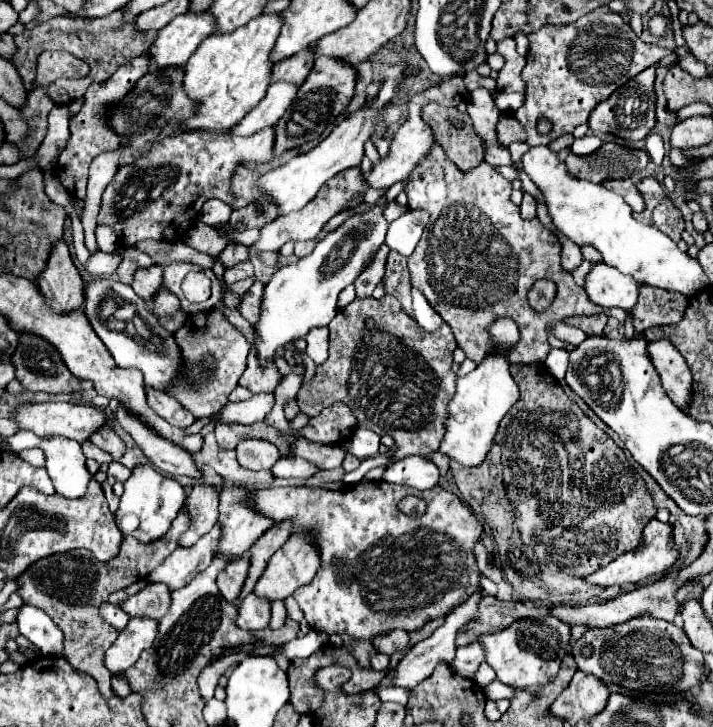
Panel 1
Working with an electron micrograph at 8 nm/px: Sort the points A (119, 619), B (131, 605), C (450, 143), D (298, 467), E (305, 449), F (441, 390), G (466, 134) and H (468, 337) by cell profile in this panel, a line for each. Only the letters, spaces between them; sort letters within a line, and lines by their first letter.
A
B
C G
D
E
F
H

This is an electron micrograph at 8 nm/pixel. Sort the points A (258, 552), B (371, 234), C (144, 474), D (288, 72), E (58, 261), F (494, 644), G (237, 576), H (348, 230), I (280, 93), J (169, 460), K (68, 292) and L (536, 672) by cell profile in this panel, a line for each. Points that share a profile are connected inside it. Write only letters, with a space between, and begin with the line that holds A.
A
B H
C
D
E K
F L
G
I
J

